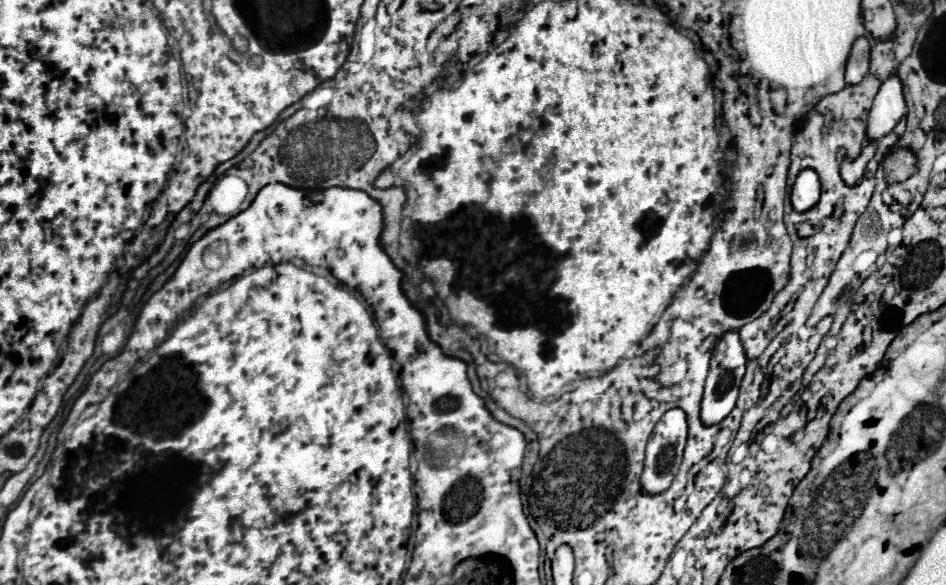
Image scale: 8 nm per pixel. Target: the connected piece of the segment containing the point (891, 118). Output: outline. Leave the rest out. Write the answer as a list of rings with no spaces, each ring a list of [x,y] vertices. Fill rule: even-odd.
[[[892,75],[878,91],[874,105],[868,115],[868,139],[876,141],[892,133],[896,123],[904,117],[906,103],[902,95],[902,83],[896,75]]]

